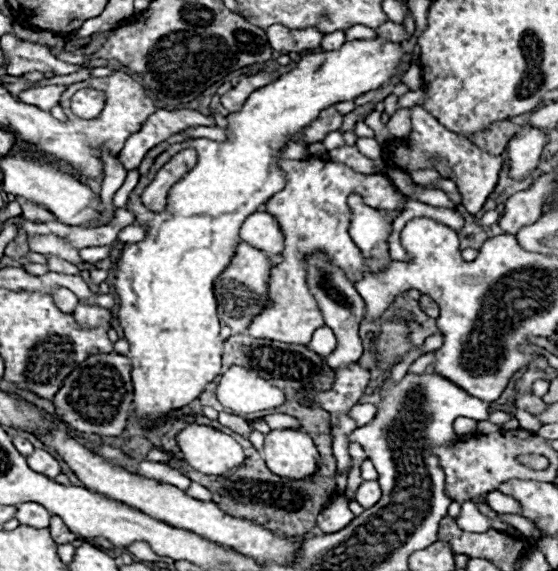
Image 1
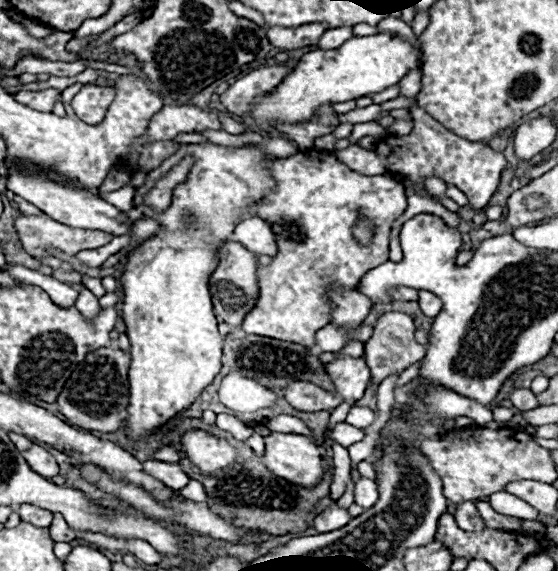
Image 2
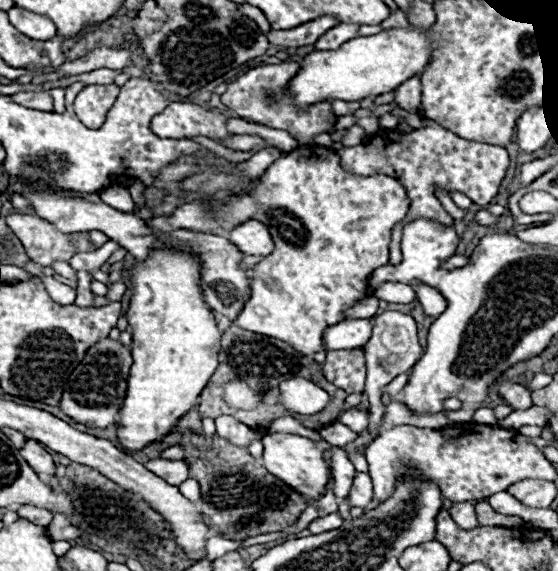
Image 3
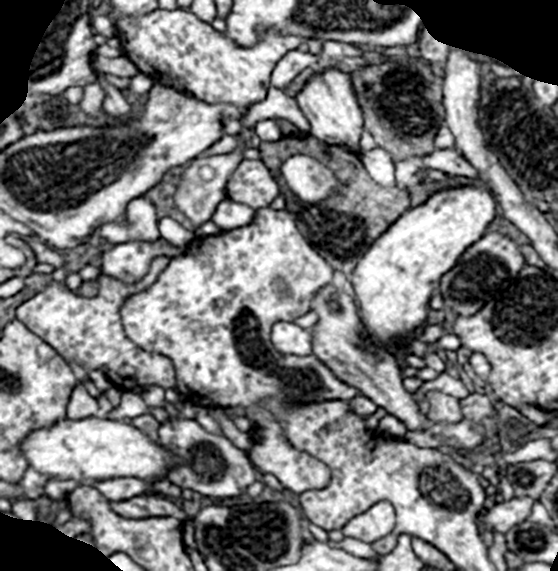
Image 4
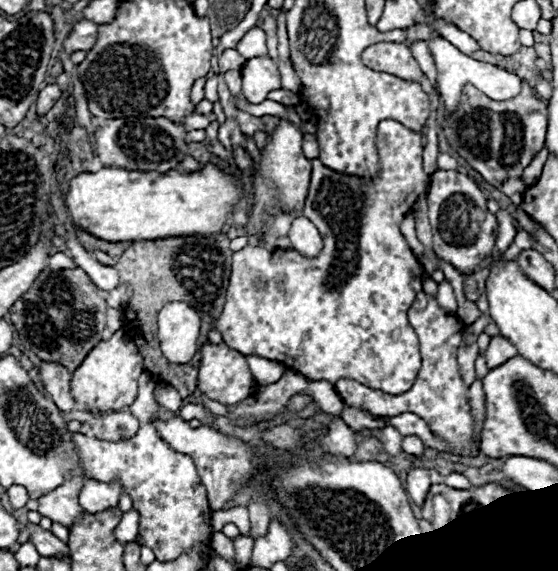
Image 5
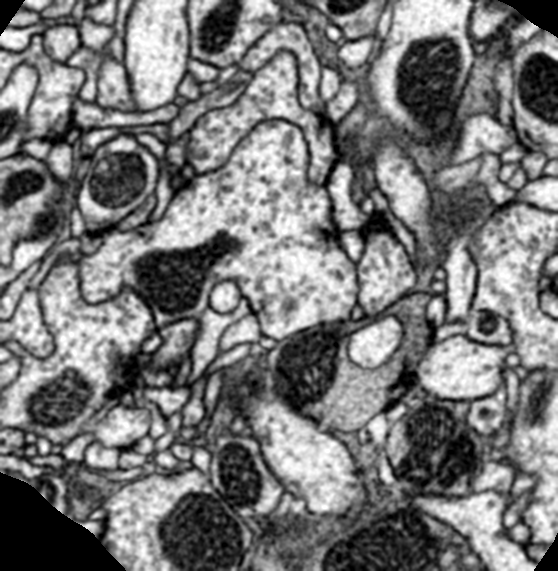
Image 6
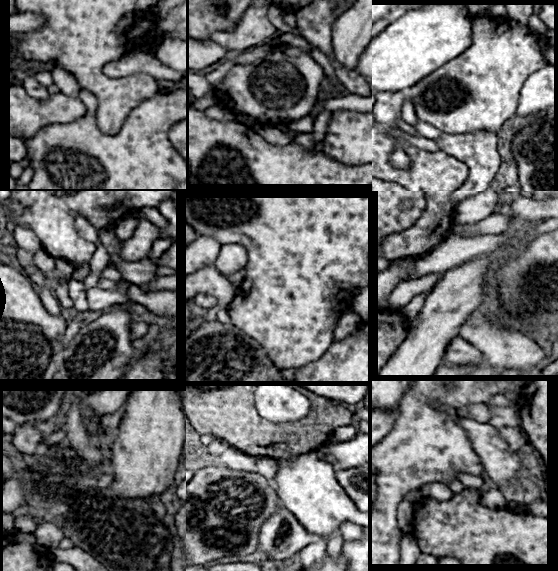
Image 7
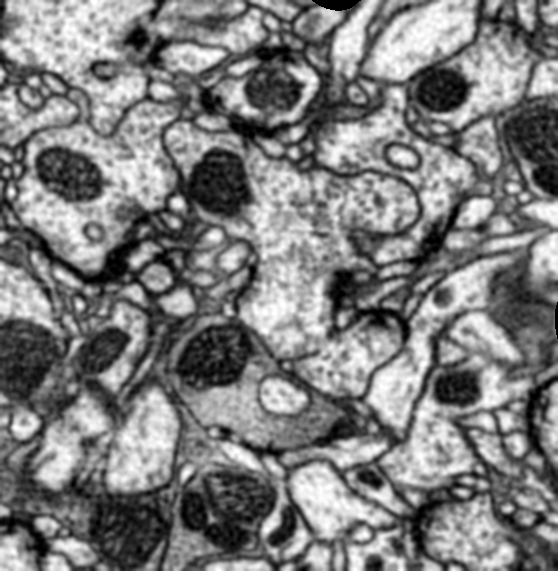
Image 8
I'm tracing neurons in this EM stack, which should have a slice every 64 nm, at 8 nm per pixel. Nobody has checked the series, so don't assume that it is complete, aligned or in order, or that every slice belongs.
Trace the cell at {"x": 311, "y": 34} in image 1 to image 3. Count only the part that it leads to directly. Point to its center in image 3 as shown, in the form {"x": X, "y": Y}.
{"x": 310, "y": 33}

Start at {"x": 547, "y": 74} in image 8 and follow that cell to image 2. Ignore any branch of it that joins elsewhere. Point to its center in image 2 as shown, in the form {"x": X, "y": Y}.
{"x": 534, "y": 136}

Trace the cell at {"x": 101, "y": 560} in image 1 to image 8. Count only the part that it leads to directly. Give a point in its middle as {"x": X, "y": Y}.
{"x": 56, "y": 566}

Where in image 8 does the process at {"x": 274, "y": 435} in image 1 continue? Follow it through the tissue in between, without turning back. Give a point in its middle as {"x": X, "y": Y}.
{"x": 329, "y": 506}

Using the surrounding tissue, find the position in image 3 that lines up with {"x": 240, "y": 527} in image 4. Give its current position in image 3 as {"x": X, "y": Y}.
{"x": 217, "y": 49}

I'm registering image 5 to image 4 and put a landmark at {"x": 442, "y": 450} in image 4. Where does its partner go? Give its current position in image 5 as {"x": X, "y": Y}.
{"x": 290, "y": 55}

